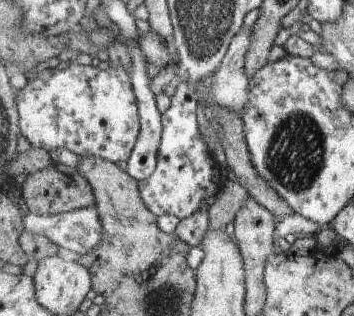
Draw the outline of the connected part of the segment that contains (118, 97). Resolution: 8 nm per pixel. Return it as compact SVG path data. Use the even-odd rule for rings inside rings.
M69 64L64 70L50 72L49 69L38 71L26 86L17 92L17 109L19 125L23 136L31 146L46 150L68 148L78 156L94 155L112 162L127 161L135 150L140 132L138 100L132 88L132 82L125 68L110 67L98 70L90 65Z

